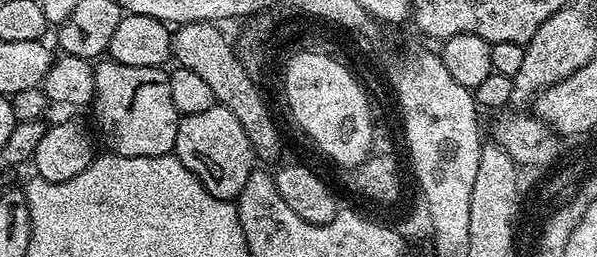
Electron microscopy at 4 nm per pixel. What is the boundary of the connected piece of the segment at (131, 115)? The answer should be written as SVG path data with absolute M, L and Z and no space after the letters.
M100 59L94 65L94 85L96 87L96 125L117 157L166 157L175 150L178 139L178 123L181 113L170 99L170 79L163 68L126 67L111 59Z

